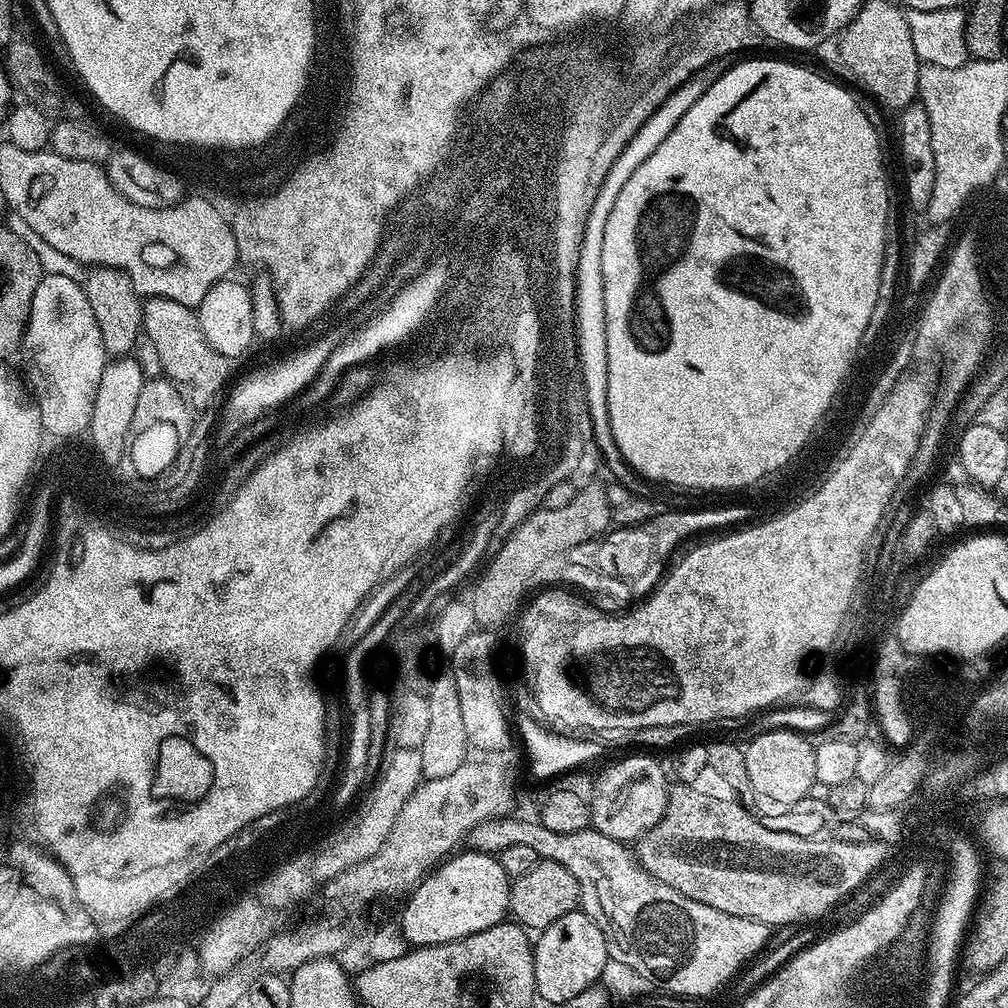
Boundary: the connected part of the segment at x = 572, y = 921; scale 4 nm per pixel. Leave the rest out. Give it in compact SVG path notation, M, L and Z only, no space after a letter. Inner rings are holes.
M582 911L562 914L558 922L546 926L537 936L540 937L535 937L532 950L536 994L549 1002L569 1001L582 990L595 985L604 967L609 967L606 938L596 923Z

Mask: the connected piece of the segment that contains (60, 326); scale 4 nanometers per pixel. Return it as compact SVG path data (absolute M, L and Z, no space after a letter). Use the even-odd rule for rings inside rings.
M44 275L34 298L24 331L22 357L28 371L27 383L40 411L45 433L52 436L84 436L94 414L94 398L106 353L94 310L90 310L82 285L70 278Z

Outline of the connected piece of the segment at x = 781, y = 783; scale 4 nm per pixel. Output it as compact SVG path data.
M787 730L764 732L761 736L752 736L742 751L746 762L747 787L753 788L760 796L773 800L776 804L799 805L808 795L811 784L816 780L813 741L807 735Z

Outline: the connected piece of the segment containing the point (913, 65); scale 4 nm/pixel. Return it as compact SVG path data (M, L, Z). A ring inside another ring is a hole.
M892 2L865 3L864 9L870 14L870 24L856 22L855 29L847 35L847 59L856 70L856 80L864 83L864 92L875 98L885 109L895 110L901 105L913 103L917 99L920 87L921 59L915 53L913 39L910 36L910 26L905 9L900 7L892 10Z

